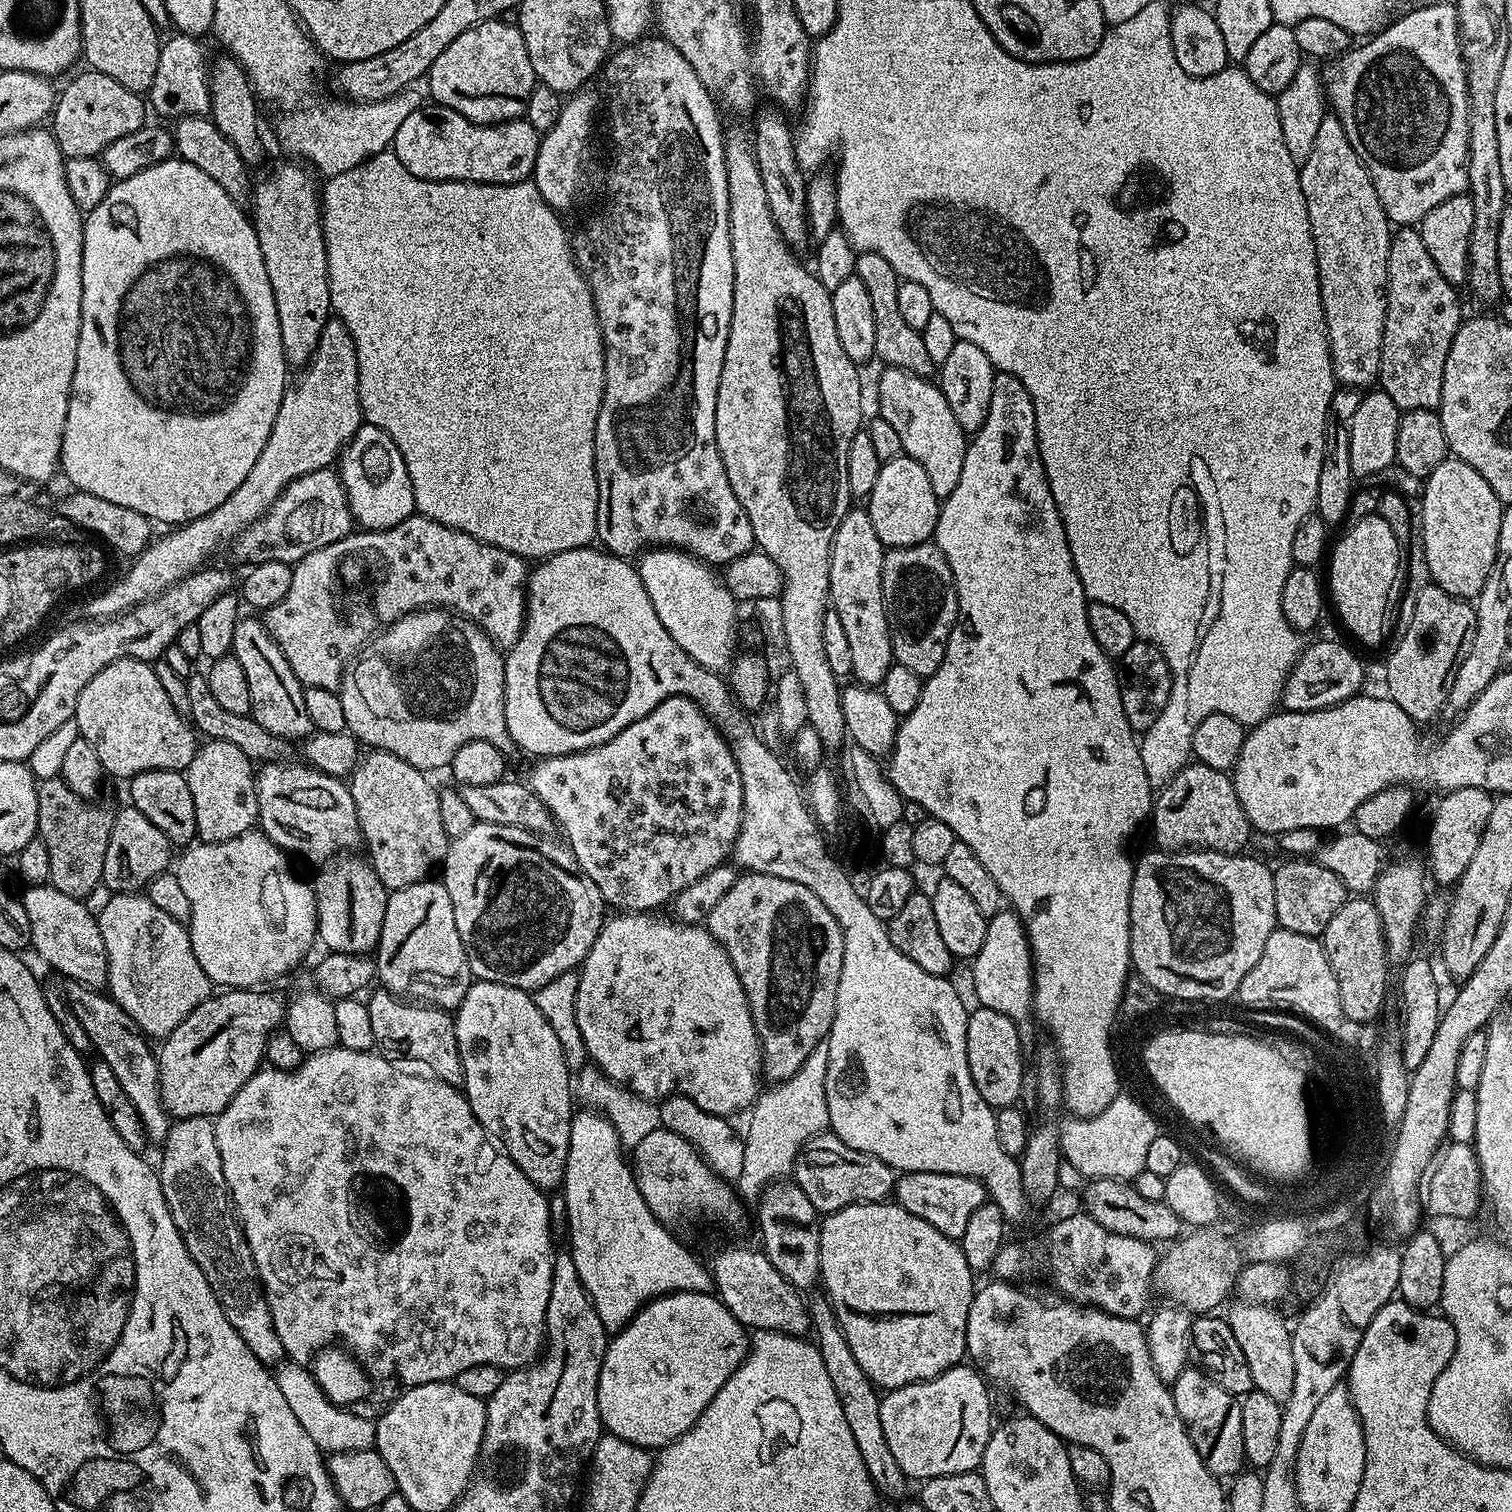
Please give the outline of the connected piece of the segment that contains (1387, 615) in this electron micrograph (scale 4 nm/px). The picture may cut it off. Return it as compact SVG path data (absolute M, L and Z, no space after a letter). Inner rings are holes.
M1378 515L1357 520L1351 527L1337 544L1335 541L1331 545L1326 588L1349 634L1366 647L1376 648L1387 638L1400 608L1400 579L1404 576L1400 565L1402 550L1398 538L1394 538L1394 530L1390 530L1390 522Z

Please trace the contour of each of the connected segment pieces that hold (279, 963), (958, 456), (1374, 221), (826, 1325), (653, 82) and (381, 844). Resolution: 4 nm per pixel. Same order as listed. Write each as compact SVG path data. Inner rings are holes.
M259 830L243 832L238 838L230 838L226 842L214 842L206 844L196 842L187 849L188 852L175 865L174 871L178 882L182 882L182 890L186 894L186 899L190 901L190 914L192 917L188 919L187 930L188 936L192 940L192 949L194 950L194 958L198 958L198 966L202 966L202 970L206 970L209 980L213 985L223 986L225 989L233 988L251 988L264 986L267 980L276 980L279 976L284 976L287 972L292 972L304 960L304 955L312 948L312 943L318 940L318 925L316 923L316 893L311 887L308 888L302 881L296 880L294 873L288 869L289 857L286 855L285 849L280 848L272 841L271 838L264 835Z
M885 367L883 371L876 384L876 404L880 407L877 408L878 414L886 422L890 422L890 426L894 426L898 438L902 438L903 455L914 458L914 462L918 462L918 466L926 470L926 478L930 478L934 494L943 502L947 496L954 494L954 486L958 486L958 478L962 478L962 462L966 462L969 437L962 430L962 426L958 426L950 406L946 406L946 398L931 379L901 368Z
M1325 114L1321 118L1314 147L1305 164L1299 169L1302 194L1306 198L1306 210L1310 214L1310 226L1316 247L1320 297L1328 331L1328 349L1332 355L1332 372L1336 376L1337 385L1364 390L1375 385L1380 375L1384 323L1388 313L1390 221L1382 210L1382 202L1378 202L1374 182L1362 158L1358 158L1354 146L1350 146L1350 138L1346 138L1346 130L1342 130L1342 122L1337 116Z
M827 1299L811 1301L809 1305L809 1316L812 1320L812 1330L816 1345L822 1354L822 1362L825 1363L826 1372L830 1382L834 1385L834 1392L842 1405L842 1412L849 1423L850 1432L854 1442L858 1445L858 1451L862 1454L862 1462L866 1462L866 1470L874 1482L877 1493L888 1500L903 1501L908 1492L909 1481L904 1472L894 1462L894 1454L890 1454L890 1445L886 1442L886 1433L882 1430L882 1414L880 1413L881 1393L878 1391L872 1379L858 1366L845 1335L842 1334L840 1324L837 1322L836 1314Z
M641 38L635 42L628 42L623 46L617 47L603 65L604 100L602 96L602 112L603 115L604 112L608 115L608 140L610 143L616 144L612 148L612 157L608 160L608 189L604 192L604 205L601 206L600 212L594 213L576 233L573 231L570 236L572 256L576 259L576 265L580 267L584 277L587 278L588 285L592 291L596 317L600 323L600 333L604 343L604 393L602 394L602 406L598 410L596 441L594 442L596 481L598 482L596 540L614 556L632 558L632 555L635 557L645 550L651 550L659 546L661 548L679 548L680 551L689 552L697 560L705 561L712 566L717 566L716 564L726 566L731 560L736 560L739 556L744 556L747 552L753 551L756 539L754 538L754 530L750 526L750 518L746 518L746 510L742 510L742 502L738 502L738 498L734 498L734 490L730 490L730 482L726 478L726 466L722 466L722 458L720 457L720 451L716 445L716 435L714 434L714 410L716 409L716 399L718 398L718 382L722 374L722 362L726 354L726 342L728 341L730 318L732 317L732 307L734 306L734 258L732 257L732 247L730 246L730 194L728 193L728 167L724 161L724 128L722 123L720 124L719 114L716 113L716 104L712 101L715 100L713 93L708 92L706 86L702 86L702 80L698 78L698 74L694 74L694 68L690 66L690 62L686 62L686 58L682 58L682 54L678 54L678 50L669 40L663 38L648 39ZM692 499L701 500L704 504L688 504Z
M379 750L365 751L352 771L350 791L360 822L359 831L362 833L362 839L368 843L366 856L384 887L389 890L414 886L429 879L435 873L432 871L435 868L437 871L443 865L444 856L448 853L450 838L442 826L442 817L438 810L440 793L437 785L432 785L428 779L420 769L410 766L410 762Z

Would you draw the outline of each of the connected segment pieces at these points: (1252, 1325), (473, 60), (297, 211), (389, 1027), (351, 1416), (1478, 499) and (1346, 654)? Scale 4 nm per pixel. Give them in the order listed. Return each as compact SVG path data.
M1236 1302L1236 1305L1226 1312L1226 1319L1230 1330L1234 1330L1234 1338L1238 1338L1238 1346L1242 1346L1242 1354L1246 1354L1253 1389L1267 1394L1269 1398L1274 1398L1274 1402L1283 1406L1294 1387L1294 1359L1290 1324L1287 1324L1276 1310L1267 1304Z
M502 18L487 20L466 30L466 34L458 34L458 38L454 38L454 42L450 42L438 58L434 58L434 66L426 77L427 84L435 103L462 114L476 124L504 124L507 120L521 119L527 113L530 94L538 87L524 36L516 24L508 24Z
M288 163L292 164L280 164L273 172L268 172L261 180L255 181L250 201L250 219L262 246L270 290L274 290L284 357L289 369L300 370L311 360L322 338L322 330L332 312L332 303L322 196L318 184L312 181L313 173L303 163Z
M387 990L379 991L366 1000L379 1051L391 1054L393 1057L409 1056L410 1059L425 1064L428 1067L425 1069L436 1079L447 1084L463 1085L464 1071L460 1061L453 1013L442 1008L397 998Z
M284 1362L275 1369L274 1375L278 1382L278 1390L282 1390L294 1418L298 1418L302 1430L306 1430L306 1434L314 1438L321 1453L366 1452L375 1445L376 1420L367 1420L366 1417L354 1412L356 1410L349 1410L329 1400L322 1386L305 1365Z
M1445 458L1424 480L1424 490L1420 502L1420 508L1418 504L1418 523L1427 532L1427 543L1422 547L1422 553L1424 553L1424 564L1428 567L1429 574L1432 575L1429 576L1431 583L1446 590L1451 596L1465 598L1479 596L1496 561L1498 530L1502 526L1505 505L1500 503L1494 490L1490 490L1490 482L1486 482L1486 478L1482 478L1482 474L1478 474L1478 470L1474 470L1474 466L1455 458Z
M1320 640L1317 644L1312 644L1301 651L1296 664L1292 668L1292 673L1286 678L1282 693L1282 704L1290 712L1313 712L1319 708L1333 708L1335 704L1341 704L1357 695L1364 684L1364 664L1347 648L1344 644L1339 644L1336 640Z

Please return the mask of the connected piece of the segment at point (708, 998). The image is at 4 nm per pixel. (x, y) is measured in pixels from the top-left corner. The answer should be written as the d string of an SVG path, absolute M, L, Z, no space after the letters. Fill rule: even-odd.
M629 911L627 914L616 914L612 920L609 919L605 923L604 927L600 929L598 938L594 938L594 946L590 946L587 958L584 959L584 963L580 965L578 969L580 981L578 982L577 990L577 1022L578 1028L582 1032L582 1039L586 1044L586 1050L588 1051L588 1059L595 1067L601 1068L612 1081L616 1084L622 1084L625 1088L629 1088L631 1092L636 1092L640 1096L643 1096L645 1100L651 1100L653 1102L659 1102L666 1096L685 1096L690 1098L693 1102L699 1106L703 1112L708 1113L710 1116L718 1116L721 1118L732 1118L735 1112L751 1109L752 1105L756 1103L757 1096L762 1091L762 1057L760 1055L760 1035L756 1033L756 1027L754 1026L754 1018L750 1014L750 1006L748 1005L748 995L746 990L742 986L742 982L738 978L738 974L734 970L734 966L730 962L730 958L726 954L724 949L719 942L713 938L708 932L707 927L701 926L700 924L681 924L675 919L667 918L663 920L662 917L656 916L658 914L649 914L647 911Z

